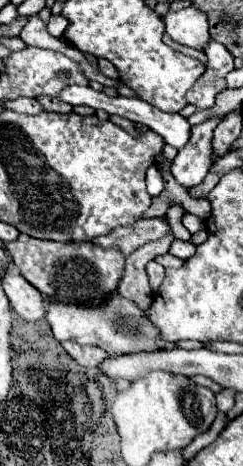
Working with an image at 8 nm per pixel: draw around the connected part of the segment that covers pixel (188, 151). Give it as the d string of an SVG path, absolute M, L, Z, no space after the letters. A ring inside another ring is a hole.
M222 118L202 122L198 126L192 126L192 136L190 144L178 152L178 156L172 162L172 176L176 178L178 184L184 188L194 188L198 186L206 174L210 164L210 154L212 154L212 132L218 126Z

